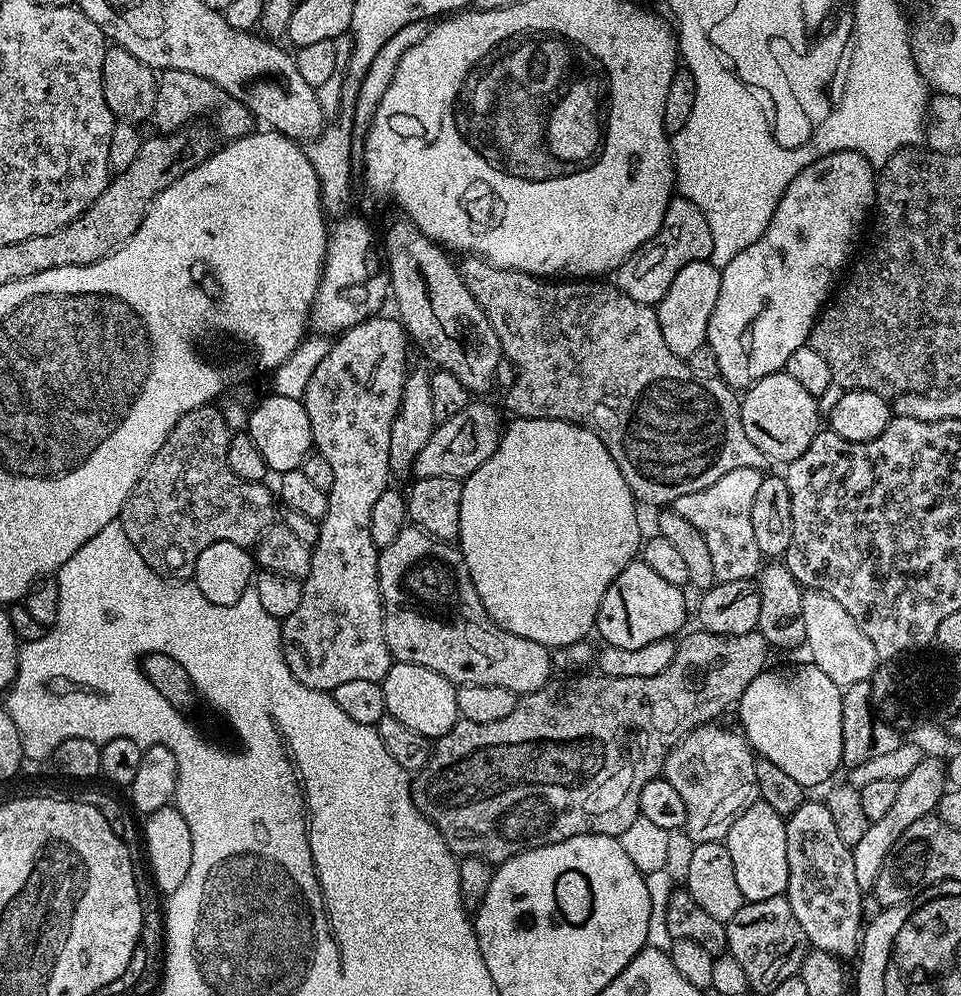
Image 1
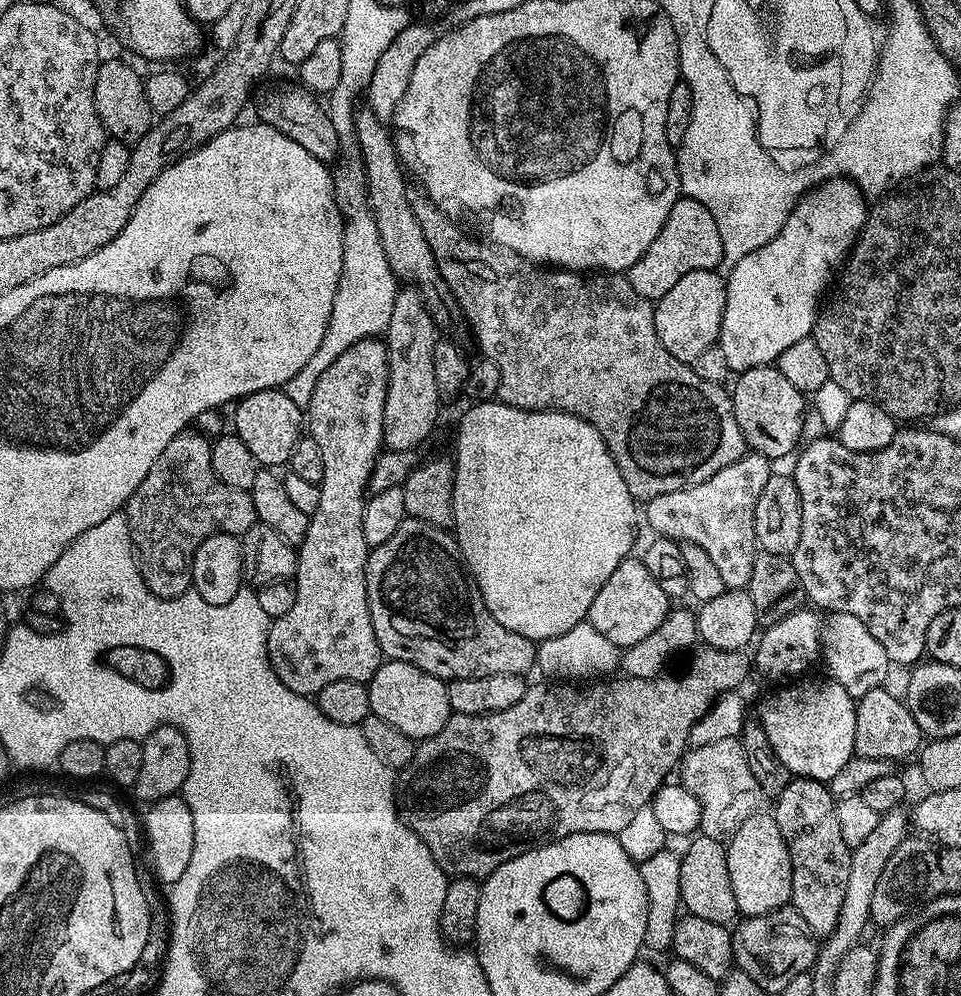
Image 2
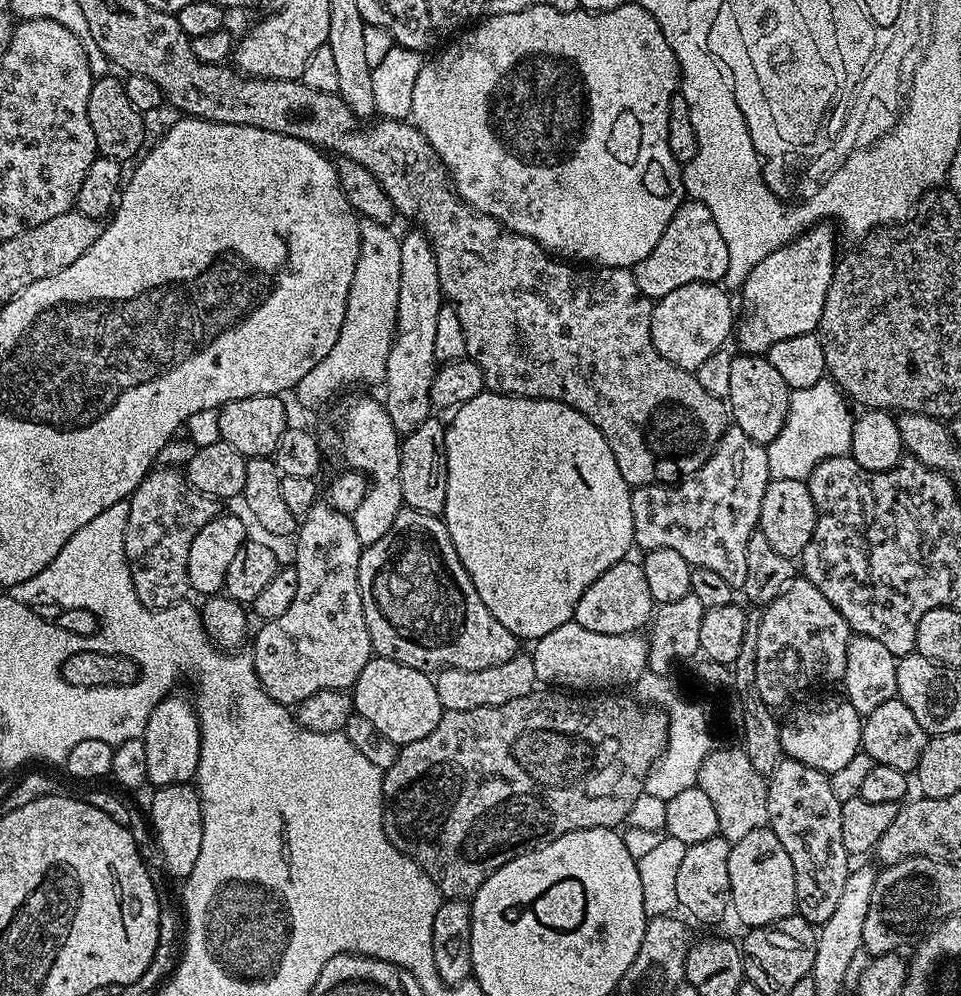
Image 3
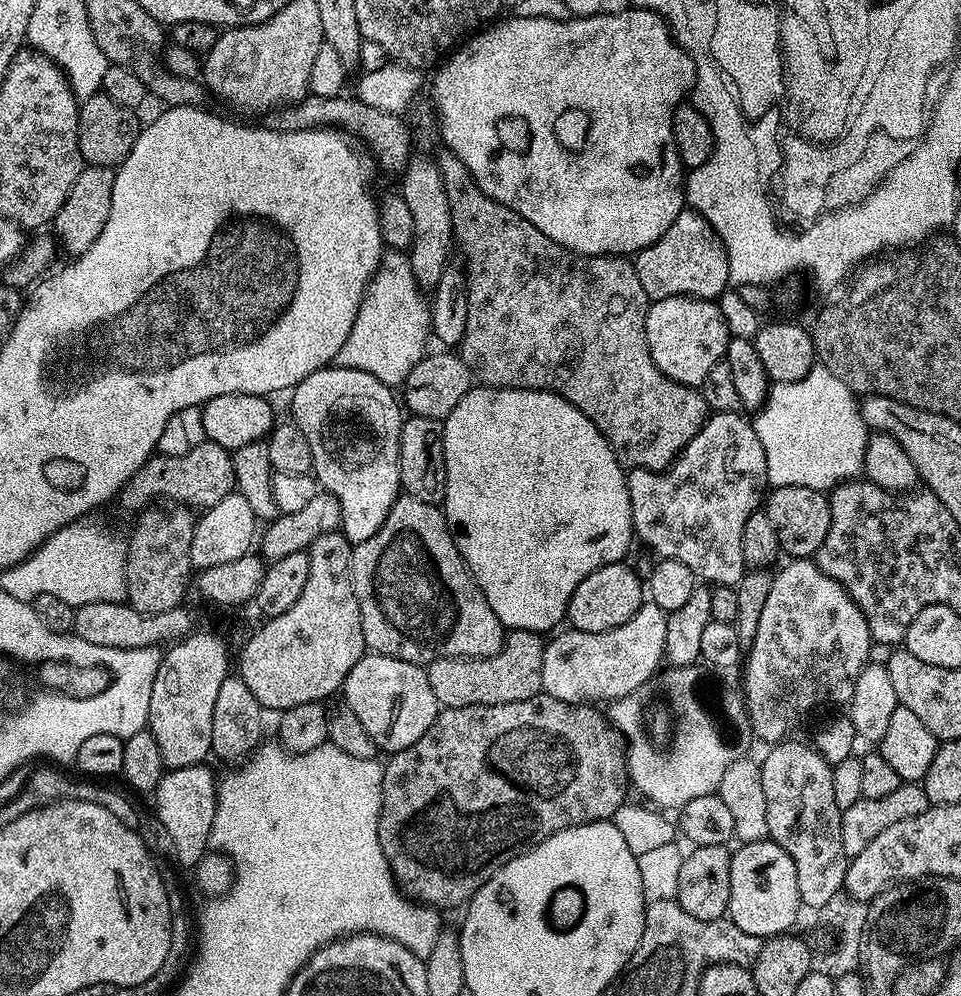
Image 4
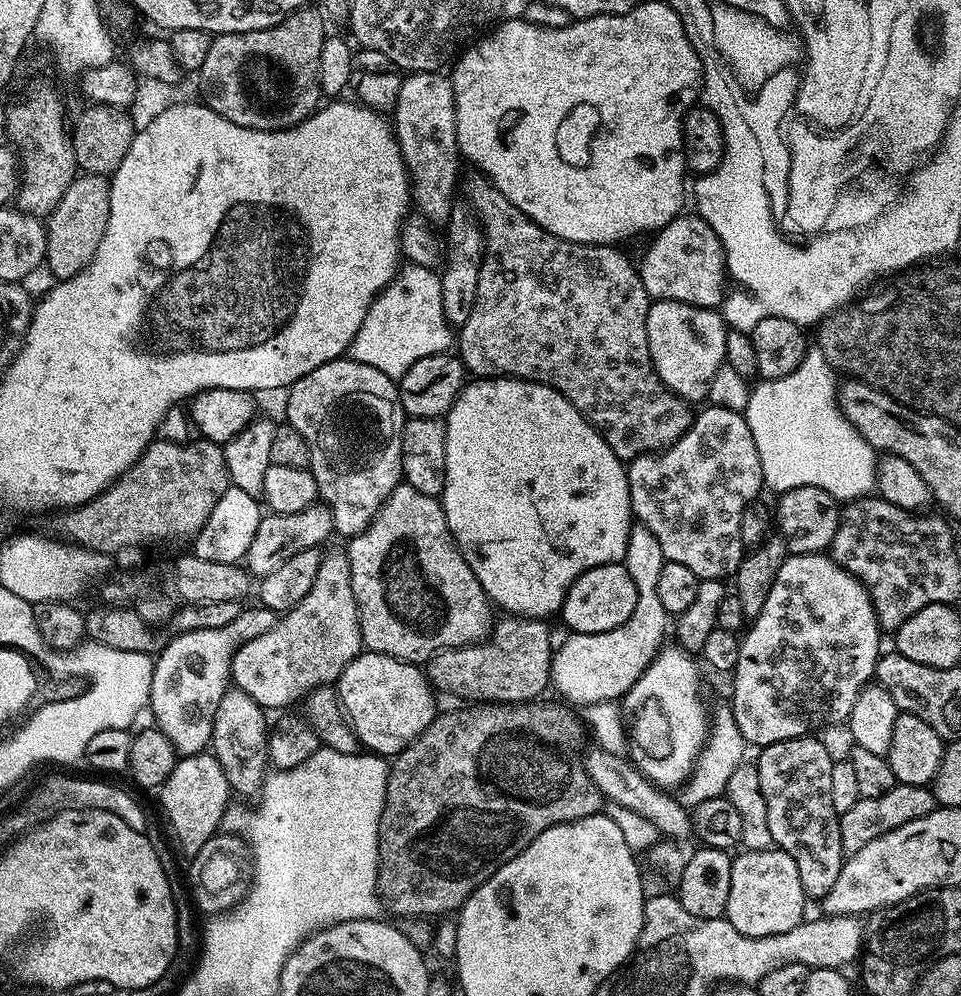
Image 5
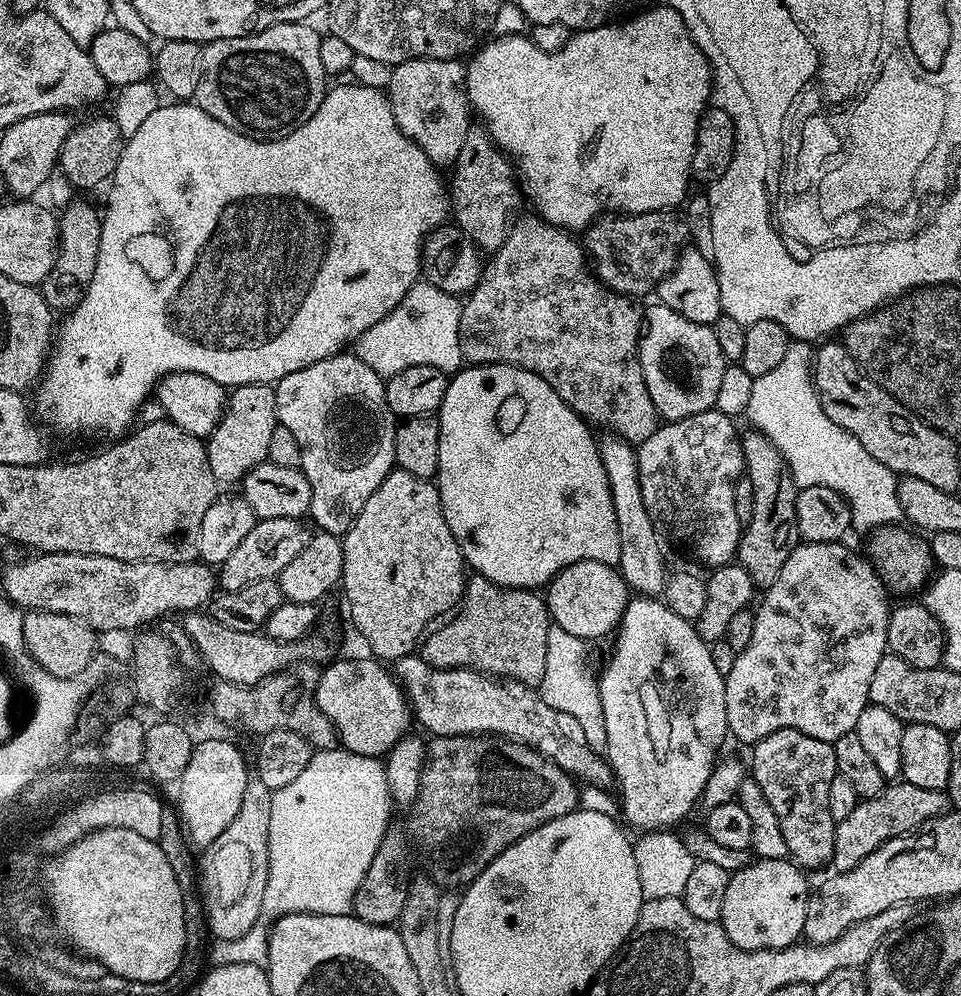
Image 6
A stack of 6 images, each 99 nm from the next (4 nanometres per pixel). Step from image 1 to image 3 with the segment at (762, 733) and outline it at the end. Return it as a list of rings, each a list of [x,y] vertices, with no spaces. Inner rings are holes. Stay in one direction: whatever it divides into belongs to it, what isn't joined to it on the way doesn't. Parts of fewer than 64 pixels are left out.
[[[846,698],[840,700],[824,700],[821,704],[816,704],[813,708],[804,708],[801,712],[796,712],[780,726],[780,737],[784,747],[784,755],[787,759],[797,760],[806,766],[814,766],[814,770],[827,772],[829,774],[842,770],[850,758],[854,758],[857,752],[861,751],[860,746],[860,726],[862,723],[861,713],[854,710],[854,706]]]

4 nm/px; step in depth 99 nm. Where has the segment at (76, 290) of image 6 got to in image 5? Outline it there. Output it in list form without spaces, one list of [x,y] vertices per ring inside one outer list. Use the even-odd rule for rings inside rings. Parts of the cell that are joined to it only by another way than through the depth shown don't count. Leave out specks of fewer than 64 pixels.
[[[77,175],[70,182],[66,194],[58,198],[46,216],[48,237],[46,238],[46,268],[56,275],[57,281],[74,278],[90,263],[94,254],[98,254],[98,245],[106,234],[106,222],[110,222],[110,190],[109,177]]]

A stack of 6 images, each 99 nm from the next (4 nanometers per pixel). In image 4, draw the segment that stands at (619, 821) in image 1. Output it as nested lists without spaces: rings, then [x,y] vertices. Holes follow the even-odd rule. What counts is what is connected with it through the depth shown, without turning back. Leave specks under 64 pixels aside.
[[[541,694],[531,696],[522,702],[506,702],[505,704],[483,704],[482,706],[462,706],[461,708],[444,708],[436,716],[436,720],[414,742],[414,746],[406,746],[406,750],[391,753],[383,765],[382,806],[378,818],[378,842],[382,846],[382,854],[386,858],[388,868],[392,871],[392,879],[396,887],[405,896],[429,905],[437,910],[444,908],[463,909],[475,892],[498,869],[506,866],[514,857],[521,856],[529,848],[540,844],[546,838],[558,834],[567,828],[593,824],[596,820],[611,821],[619,807],[626,803],[624,795],[630,792],[630,773],[626,758],[626,743],[620,734],[609,723],[607,715],[596,709],[591,703],[571,704],[558,698]]]

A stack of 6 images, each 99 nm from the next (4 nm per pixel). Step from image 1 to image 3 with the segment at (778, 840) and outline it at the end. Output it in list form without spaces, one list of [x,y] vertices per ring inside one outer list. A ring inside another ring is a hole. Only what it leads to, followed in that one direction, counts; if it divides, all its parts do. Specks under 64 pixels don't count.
[[[765,826],[758,830],[750,830],[746,838],[735,841],[730,850],[730,890],[732,891],[731,911],[734,916],[736,912],[737,918],[748,928],[761,928],[796,912],[794,865],[790,863],[790,854],[786,854],[782,842],[778,842],[778,834],[774,834],[771,828]]]

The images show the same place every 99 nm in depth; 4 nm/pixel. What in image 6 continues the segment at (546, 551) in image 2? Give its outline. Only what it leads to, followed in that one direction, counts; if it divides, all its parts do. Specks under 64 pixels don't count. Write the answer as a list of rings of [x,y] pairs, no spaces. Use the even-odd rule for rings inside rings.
[[[509,364],[464,366],[449,379],[446,394],[440,403],[438,419],[440,422],[438,470],[434,483],[440,490],[440,505],[444,511],[446,526],[450,526],[450,534],[454,534],[458,542],[460,552],[464,555],[465,565],[475,575],[484,576],[503,588],[540,590],[566,566],[574,566],[578,562],[589,560],[613,566],[619,565],[618,518],[614,514],[614,498],[610,496],[606,466],[602,466],[597,437],[592,437],[593,429],[588,421],[583,420],[573,408],[569,408],[566,402],[558,398],[558,394],[552,392],[550,382],[542,382],[538,374]]]

